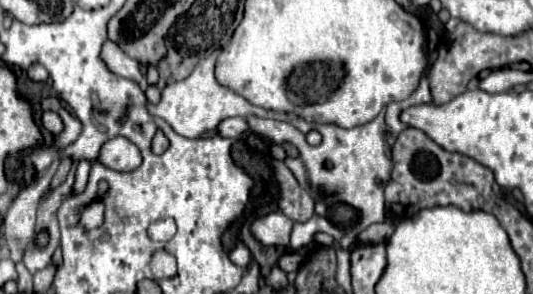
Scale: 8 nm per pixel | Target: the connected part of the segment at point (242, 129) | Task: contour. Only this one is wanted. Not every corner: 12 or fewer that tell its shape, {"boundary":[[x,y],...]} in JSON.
{"boundary":[[239,117],[225,119],[219,135],[239,137],[249,131],[249,123]]}

